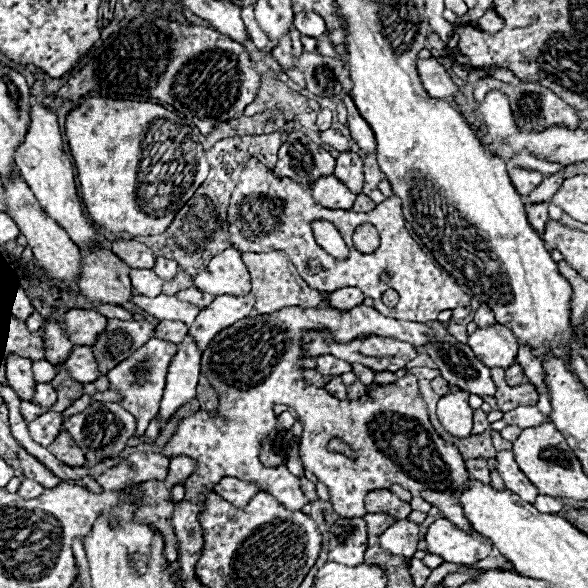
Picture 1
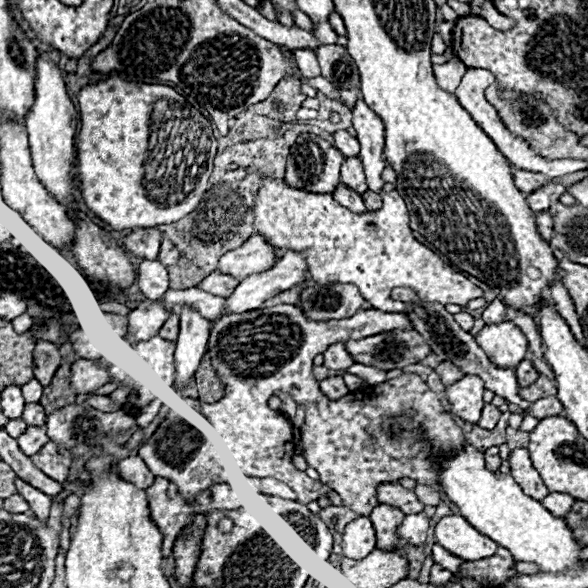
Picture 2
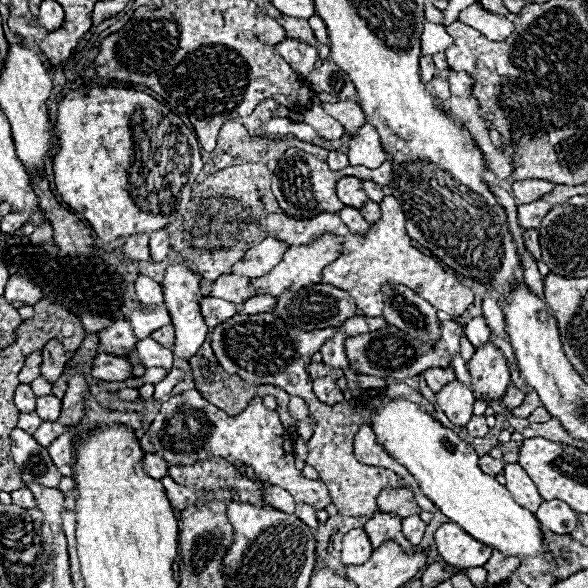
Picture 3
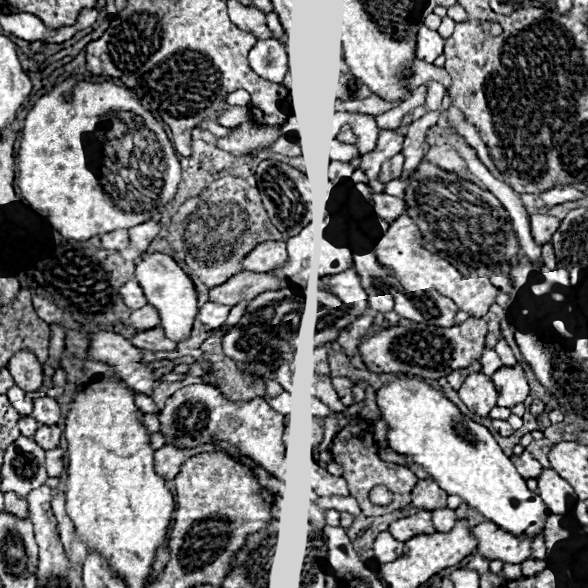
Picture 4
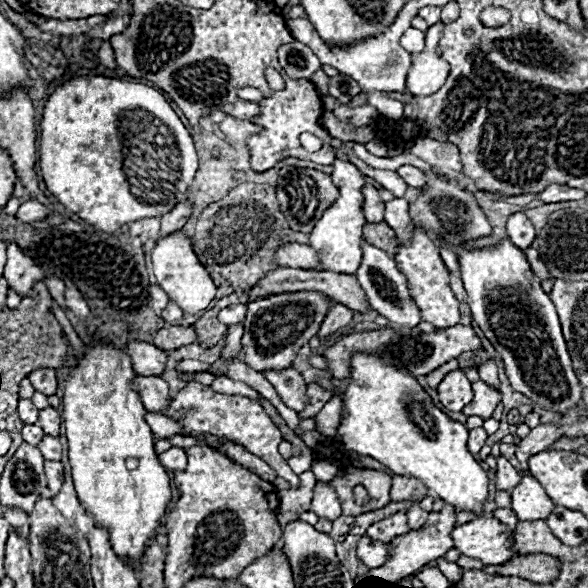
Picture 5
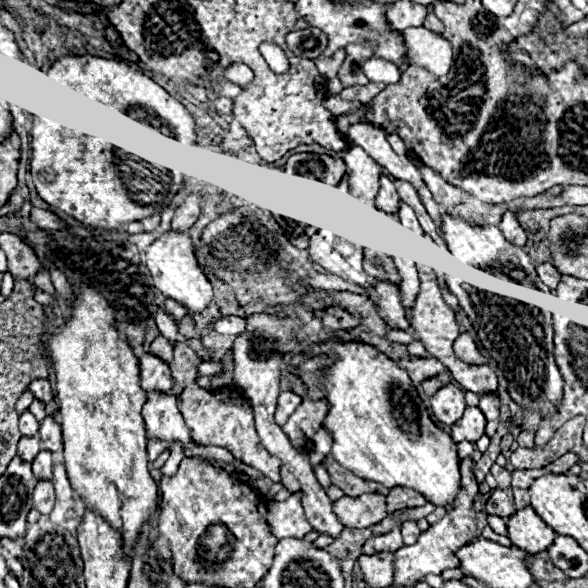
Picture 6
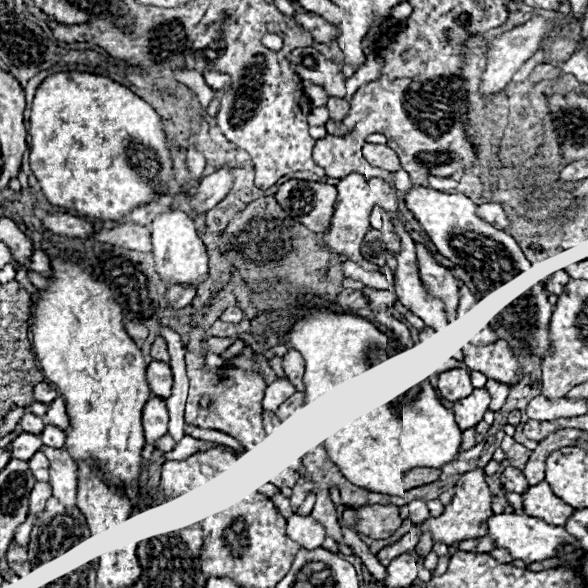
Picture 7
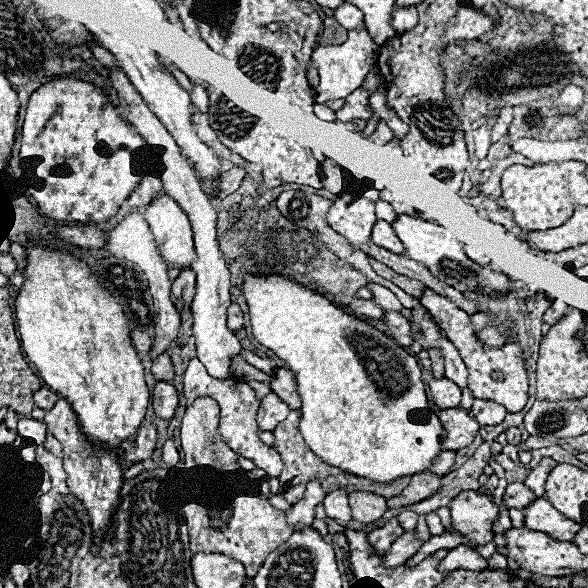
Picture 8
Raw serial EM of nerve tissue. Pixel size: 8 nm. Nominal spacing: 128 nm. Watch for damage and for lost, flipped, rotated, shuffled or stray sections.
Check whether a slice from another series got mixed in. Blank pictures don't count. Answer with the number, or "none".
none

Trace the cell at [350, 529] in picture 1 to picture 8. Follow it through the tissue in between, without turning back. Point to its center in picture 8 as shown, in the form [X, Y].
[402, 549]

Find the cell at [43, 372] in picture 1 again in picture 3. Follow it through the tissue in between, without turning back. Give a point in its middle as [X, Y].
[42, 388]

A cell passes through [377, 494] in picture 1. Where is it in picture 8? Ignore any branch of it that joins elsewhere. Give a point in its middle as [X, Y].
[423, 485]

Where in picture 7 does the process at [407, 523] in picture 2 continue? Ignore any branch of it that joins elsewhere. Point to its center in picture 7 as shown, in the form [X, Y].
[418, 509]

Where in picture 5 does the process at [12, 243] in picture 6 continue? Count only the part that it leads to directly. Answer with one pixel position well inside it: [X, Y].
[22, 274]

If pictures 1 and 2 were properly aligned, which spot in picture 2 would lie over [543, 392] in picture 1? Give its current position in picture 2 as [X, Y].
[557, 380]

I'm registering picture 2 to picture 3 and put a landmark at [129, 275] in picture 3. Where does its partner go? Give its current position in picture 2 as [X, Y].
[137, 268]

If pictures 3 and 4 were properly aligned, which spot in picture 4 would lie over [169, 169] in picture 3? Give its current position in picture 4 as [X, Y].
[147, 171]

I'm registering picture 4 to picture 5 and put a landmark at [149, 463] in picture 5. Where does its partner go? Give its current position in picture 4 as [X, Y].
[148, 460]

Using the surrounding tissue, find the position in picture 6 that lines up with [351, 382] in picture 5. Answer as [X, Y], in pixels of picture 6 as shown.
[348, 392]

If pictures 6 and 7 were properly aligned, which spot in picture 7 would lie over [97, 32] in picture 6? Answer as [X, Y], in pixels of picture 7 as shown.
[87, 51]

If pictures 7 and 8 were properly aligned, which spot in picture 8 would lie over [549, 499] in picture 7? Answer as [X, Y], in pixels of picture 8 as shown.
[544, 511]

